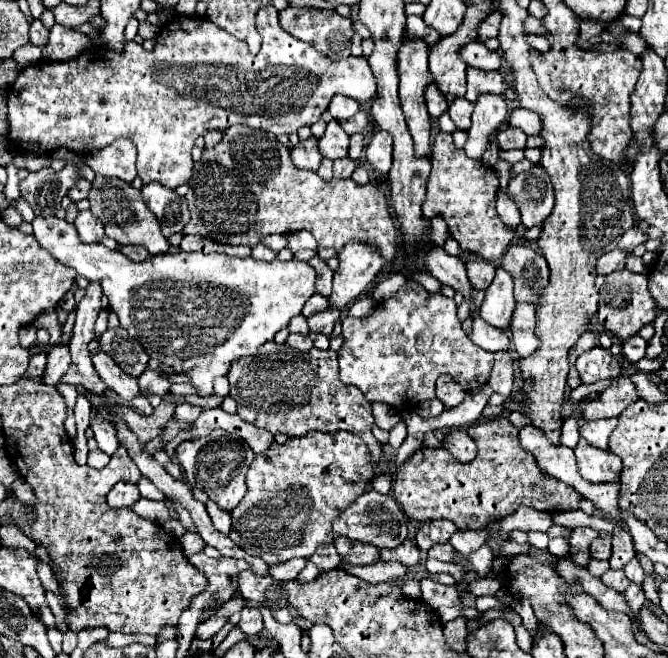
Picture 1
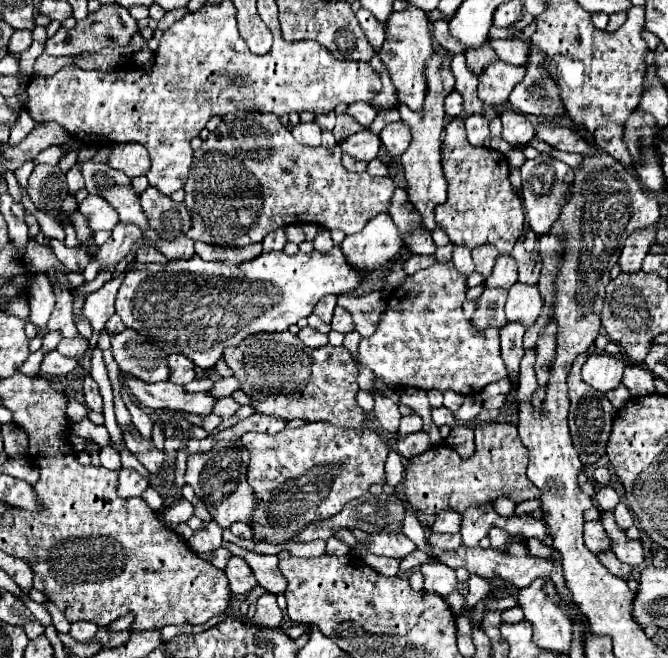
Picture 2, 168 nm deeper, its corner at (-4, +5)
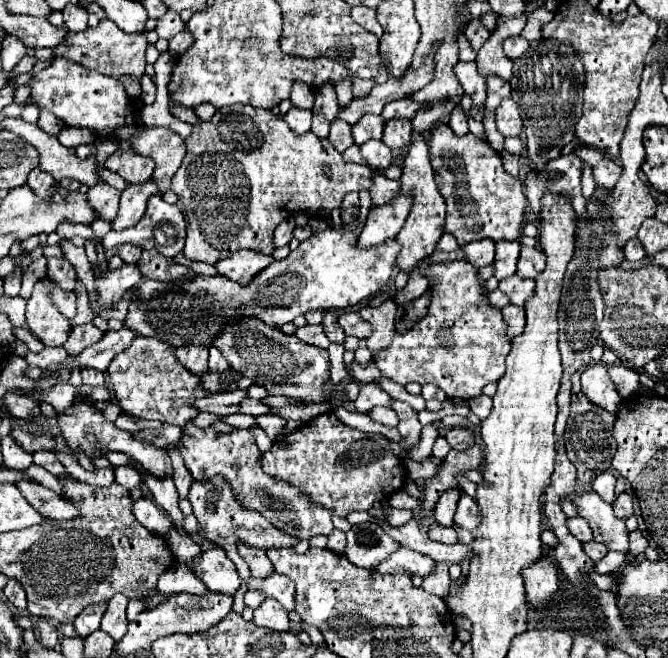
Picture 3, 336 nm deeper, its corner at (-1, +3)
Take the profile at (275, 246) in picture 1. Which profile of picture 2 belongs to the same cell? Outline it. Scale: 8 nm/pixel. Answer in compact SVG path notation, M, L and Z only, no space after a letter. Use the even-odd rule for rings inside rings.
M298 224L286 226L286 236L288 236L288 242L294 242L294 244L302 244L306 240L306 236L302 232L302 226L298 226Z

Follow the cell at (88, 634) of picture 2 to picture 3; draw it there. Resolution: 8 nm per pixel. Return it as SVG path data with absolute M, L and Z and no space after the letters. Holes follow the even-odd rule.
M89 606L89 608L85 608L85 610L75 618L75 622L73 622L77 634L79 634L81 638L85 638L85 636L93 634L95 630L99 630L103 612L105 612L103 606Z

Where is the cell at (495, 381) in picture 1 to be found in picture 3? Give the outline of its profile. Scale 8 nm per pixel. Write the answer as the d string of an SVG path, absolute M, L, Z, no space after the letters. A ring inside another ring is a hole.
M509 304L501 310L505 324L507 324L507 338L513 340L515 336L519 336L525 328L525 310L517 310L517 306Z

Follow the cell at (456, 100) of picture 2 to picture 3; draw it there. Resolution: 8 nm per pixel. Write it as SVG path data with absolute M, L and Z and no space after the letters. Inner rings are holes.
M457 104L449 116L449 126L455 130L455 134L467 134L469 128L467 128L467 114L463 112L461 104Z

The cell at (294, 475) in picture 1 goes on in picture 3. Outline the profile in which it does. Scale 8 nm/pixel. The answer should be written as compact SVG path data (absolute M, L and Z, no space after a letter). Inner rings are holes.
M335 412L321 414L299 430L279 436L259 460L265 474L295 486L313 504L341 518L355 510L369 510L375 500L391 496L405 482L405 468L391 452L389 440L343 424Z

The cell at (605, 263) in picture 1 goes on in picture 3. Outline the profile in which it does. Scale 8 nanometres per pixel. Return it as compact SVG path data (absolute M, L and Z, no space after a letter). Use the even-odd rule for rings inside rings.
M631 238L627 244L625 244L625 260L629 262L639 262L645 258L645 248L641 246L641 242L637 238Z

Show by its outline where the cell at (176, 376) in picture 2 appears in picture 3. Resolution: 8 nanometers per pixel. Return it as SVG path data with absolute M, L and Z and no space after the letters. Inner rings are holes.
M181 346L175 350L177 360L193 374L205 374L207 372L207 356L209 350L203 346Z

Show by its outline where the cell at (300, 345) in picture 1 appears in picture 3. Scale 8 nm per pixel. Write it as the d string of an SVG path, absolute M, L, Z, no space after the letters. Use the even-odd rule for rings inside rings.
M305 324L303 328L297 328L295 336L301 340L301 342L307 342L311 346L317 346L317 348L327 348L329 346L329 340L323 332L323 326L311 326L311 324Z

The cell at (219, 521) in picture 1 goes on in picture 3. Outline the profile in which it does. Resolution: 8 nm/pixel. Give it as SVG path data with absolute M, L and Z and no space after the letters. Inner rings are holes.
M237 542L237 552L241 558L245 558L245 562L249 564L251 568L251 574L257 576L257 578L265 578L265 574L273 572L273 566L265 554L265 550L261 548L255 548L255 546L249 546L245 542Z

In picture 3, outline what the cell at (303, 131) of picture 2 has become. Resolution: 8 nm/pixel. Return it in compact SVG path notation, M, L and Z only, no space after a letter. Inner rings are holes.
M291 108L287 114L285 114L285 122L289 124L289 128L295 132L295 134L299 134L299 136L303 136L303 134L307 134L307 132L311 132L311 110L301 110L301 108Z

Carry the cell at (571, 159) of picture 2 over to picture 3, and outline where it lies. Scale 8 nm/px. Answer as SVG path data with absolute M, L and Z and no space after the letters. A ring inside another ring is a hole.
M583 164L583 174L581 174L581 182L583 182L583 196L585 198L593 198L593 190L595 190L595 180L593 180L593 170Z

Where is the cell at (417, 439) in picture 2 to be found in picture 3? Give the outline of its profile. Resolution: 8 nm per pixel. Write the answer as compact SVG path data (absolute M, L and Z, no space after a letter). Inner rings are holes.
M397 400L393 402L391 408L399 416L399 426L397 426L397 430L401 434L401 442L399 444L401 444L401 448L405 452L409 452L421 440L421 424L417 420L417 412L409 404L403 404L403 402L397 402Z

